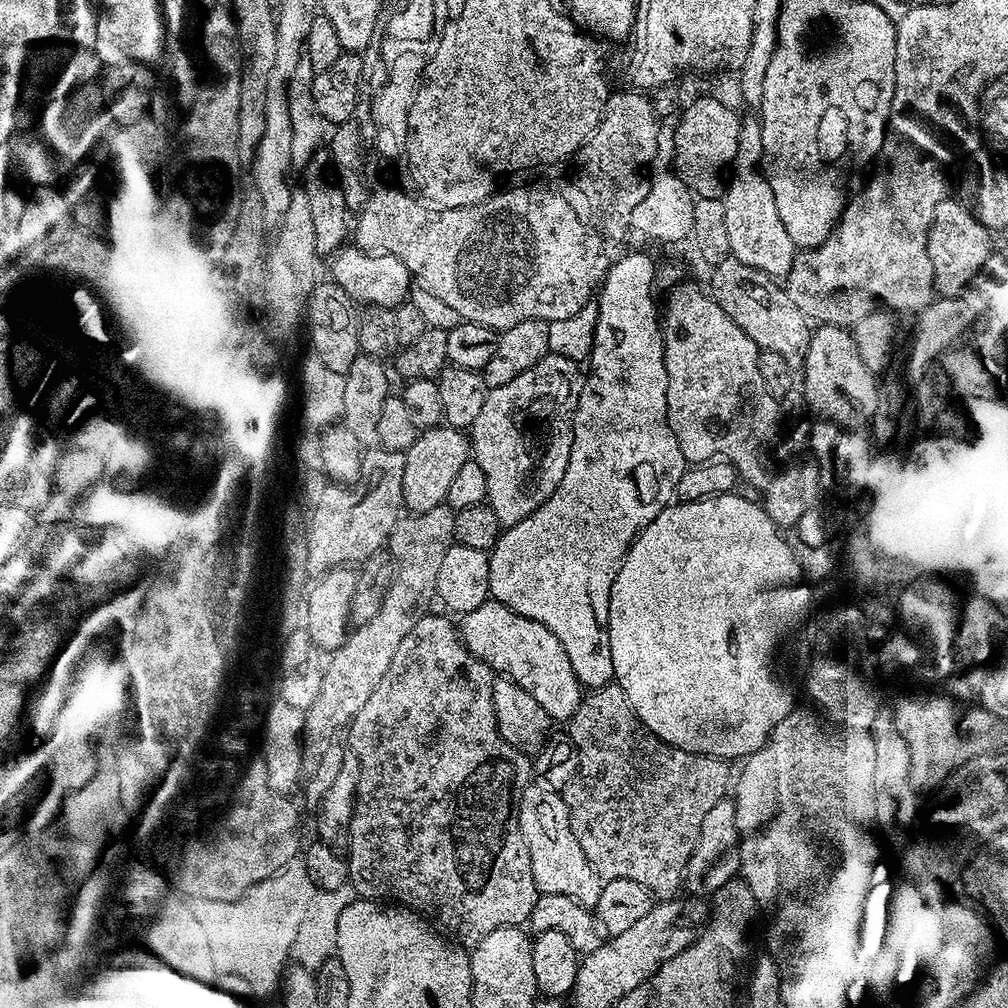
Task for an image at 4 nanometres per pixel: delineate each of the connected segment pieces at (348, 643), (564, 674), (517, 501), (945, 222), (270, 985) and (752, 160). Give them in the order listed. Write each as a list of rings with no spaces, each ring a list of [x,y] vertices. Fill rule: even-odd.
[[[443,503],[434,506],[434,510],[405,515],[397,522],[386,548],[393,561],[400,560],[400,565],[397,568],[395,565],[381,609],[370,622],[349,631],[343,646],[331,655],[324,670],[322,691],[314,706],[304,713],[304,733],[300,736],[300,745],[305,773],[318,770],[318,762],[322,762],[326,750],[338,743],[358,710],[366,706],[366,698],[374,694],[374,686],[378,686],[386,670],[390,670],[390,658],[394,658],[398,646],[402,646],[402,638],[410,634],[410,630],[414,630],[416,623],[429,611],[428,603],[437,599],[438,570],[446,550],[454,543],[455,517],[456,513]]]
[[[490,598],[485,604],[478,606],[478,610],[470,610],[459,617],[458,631],[470,654],[486,662],[486,666],[490,666],[497,677],[513,680],[515,684],[522,686],[522,690],[530,694],[530,698],[534,698],[534,702],[538,702],[542,710],[546,710],[552,721],[566,722],[578,710],[582,699],[580,679],[576,677],[570,660],[566,658],[562,642],[558,642],[558,638],[554,638],[554,634],[550,634],[550,630],[546,630],[542,622],[520,616],[505,604]]]
[[[549,354],[530,370],[518,374],[518,378],[514,378],[514,382],[506,382],[506,386],[488,389],[486,402],[482,402],[482,410],[478,413],[478,418],[474,418],[470,429],[470,456],[471,459],[478,462],[478,466],[482,468],[482,474],[486,476],[486,494],[488,495],[486,503],[488,508],[494,512],[494,518],[501,526],[517,524],[522,522],[522,518],[534,514],[534,510],[541,508],[546,502],[546,498],[550,498],[550,494],[554,494],[554,490],[558,490],[558,482],[562,482],[562,474],[566,474],[566,462],[570,462],[570,450],[572,449],[572,414],[576,411],[582,387],[582,372],[576,368],[579,368],[577,361]]]
[[[955,198],[943,200],[934,210],[934,222],[928,231],[928,253],[930,266],[934,266],[934,286],[937,297],[957,296],[968,286],[979,271],[988,255],[994,251],[993,233],[967,207]]]
[[[297,858],[284,871],[252,885],[237,900],[205,900],[195,909],[198,922],[206,929],[217,973],[237,976],[264,996],[277,991],[290,961],[315,970],[329,960],[336,951],[338,918],[352,899],[351,887],[327,892],[314,886],[303,859]]]
[[[745,115],[738,130],[736,157],[732,159],[730,175],[722,193],[726,210],[726,234],[730,238],[728,250],[731,259],[754,270],[762,270],[765,277],[784,278],[788,275],[798,249],[790,234],[786,234],[782,218],[778,218],[778,206],[774,206],[774,190],[770,190],[770,182],[762,167],[763,162],[762,126],[755,115]]]

